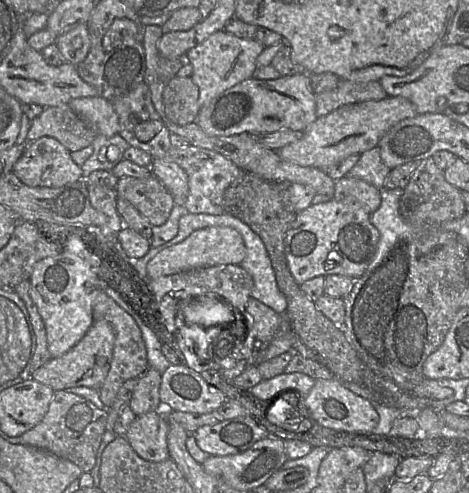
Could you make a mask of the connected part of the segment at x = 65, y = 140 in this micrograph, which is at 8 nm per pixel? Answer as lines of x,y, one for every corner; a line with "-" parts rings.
68,105
44,108
43,112
31,121
26,140
34,141
44,136
58,140
70,152
91,145
97,133

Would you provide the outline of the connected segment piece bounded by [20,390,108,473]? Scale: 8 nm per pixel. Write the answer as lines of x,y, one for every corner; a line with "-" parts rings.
66,390
55,391
49,409
40,423
20,437
22,445
31,445
67,459
83,472
90,473
106,431
108,409
99,409
86,398

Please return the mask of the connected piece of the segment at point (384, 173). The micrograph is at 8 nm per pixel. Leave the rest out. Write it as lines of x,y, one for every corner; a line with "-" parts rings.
376,146
361,154
359,161
348,175
361,179
381,190
384,188
390,171
391,169
382,161
380,150

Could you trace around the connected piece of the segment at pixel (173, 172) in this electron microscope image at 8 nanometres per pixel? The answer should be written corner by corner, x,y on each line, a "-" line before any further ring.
153,158
151,171
172,194
175,204
184,205
189,195
188,176
175,162

